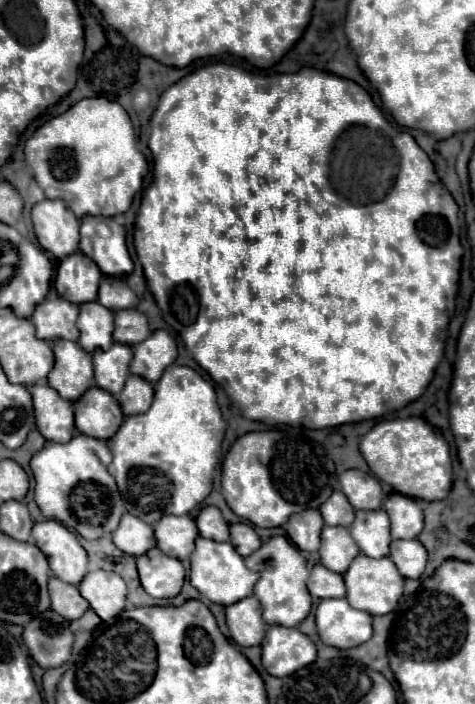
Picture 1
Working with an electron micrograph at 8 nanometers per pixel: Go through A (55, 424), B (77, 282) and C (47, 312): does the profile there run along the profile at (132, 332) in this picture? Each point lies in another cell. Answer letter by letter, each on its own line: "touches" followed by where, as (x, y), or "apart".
A: apart
B: apart
C: apart

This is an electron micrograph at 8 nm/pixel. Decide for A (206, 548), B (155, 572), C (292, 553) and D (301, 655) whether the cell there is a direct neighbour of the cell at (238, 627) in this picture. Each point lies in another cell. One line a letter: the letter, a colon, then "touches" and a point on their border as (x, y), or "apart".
A: touches (238, 600)
B: apart
C: touches (261, 608)
D: touches (264, 635)

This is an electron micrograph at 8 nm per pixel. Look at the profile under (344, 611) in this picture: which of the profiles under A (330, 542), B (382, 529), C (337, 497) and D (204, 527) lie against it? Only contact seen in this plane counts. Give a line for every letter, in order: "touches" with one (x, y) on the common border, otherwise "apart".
A: apart
B: apart
C: apart
D: apart

